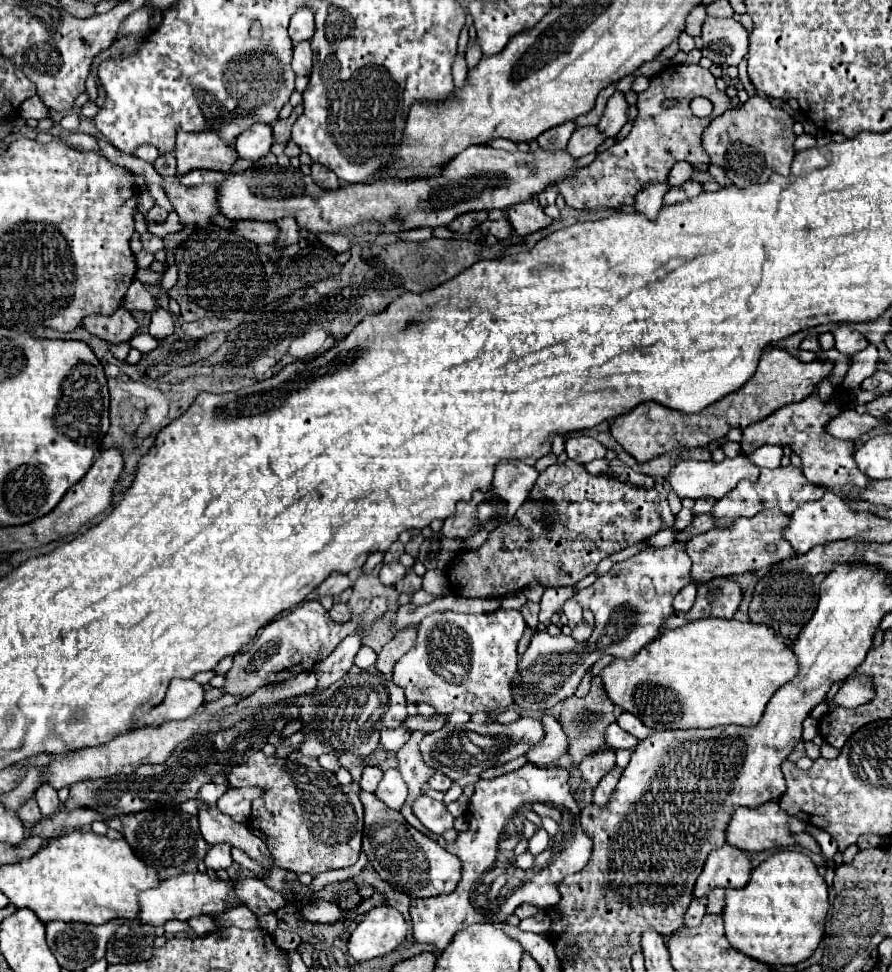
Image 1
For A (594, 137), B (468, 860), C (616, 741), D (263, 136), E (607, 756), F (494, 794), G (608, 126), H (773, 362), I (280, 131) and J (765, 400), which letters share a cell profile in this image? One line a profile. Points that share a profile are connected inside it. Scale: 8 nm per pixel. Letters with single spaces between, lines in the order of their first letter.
A
B F
C
D
E
G
H J
I

